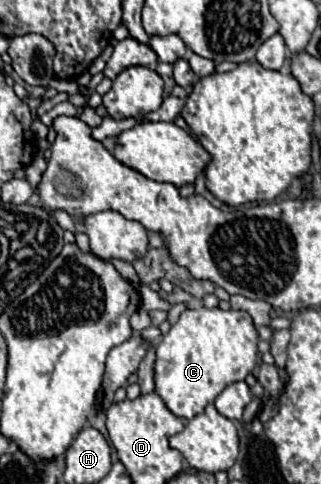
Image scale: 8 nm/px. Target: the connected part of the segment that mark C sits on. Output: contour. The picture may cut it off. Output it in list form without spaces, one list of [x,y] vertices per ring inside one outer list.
[[[202,307],[200,311],[186,309],[156,345],[154,391],[176,417],[188,421],[200,415],[226,385],[244,381],[246,375],[252,373],[258,355],[256,343],[256,327],[244,311],[222,311],[220,307]]]

